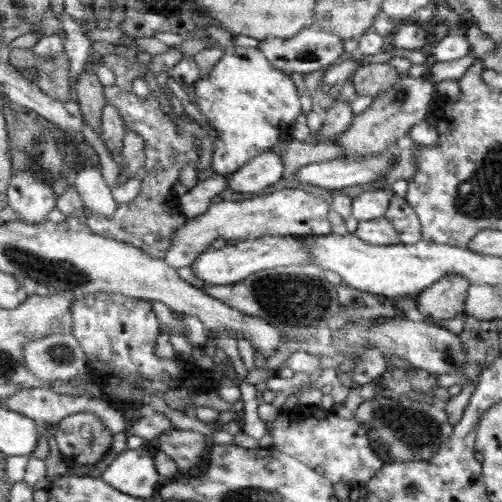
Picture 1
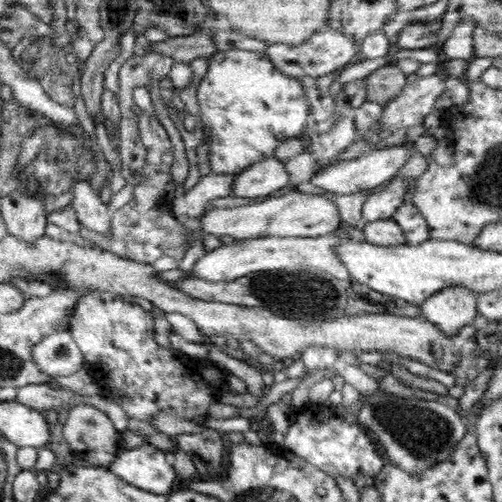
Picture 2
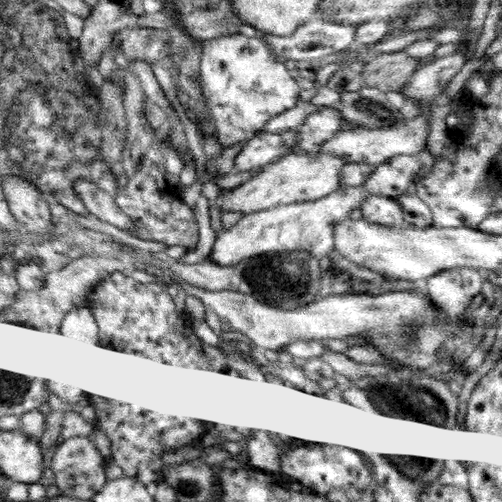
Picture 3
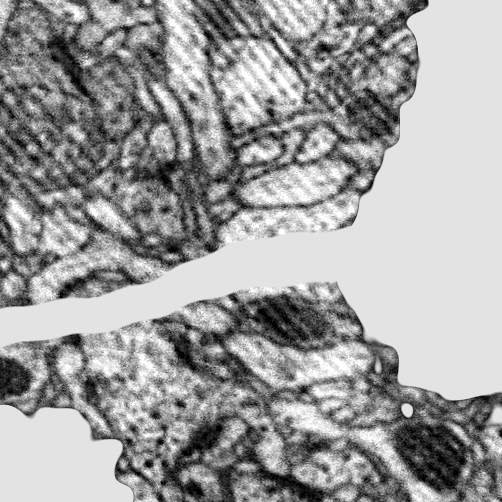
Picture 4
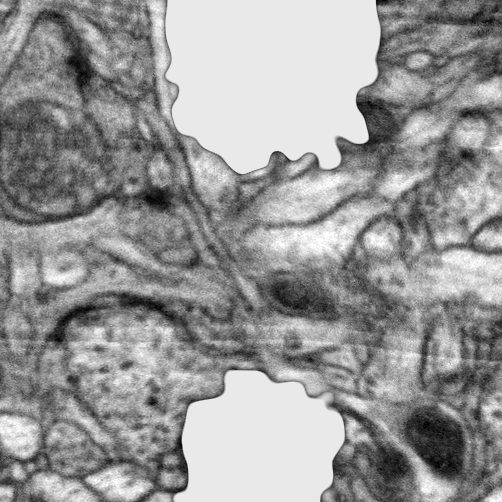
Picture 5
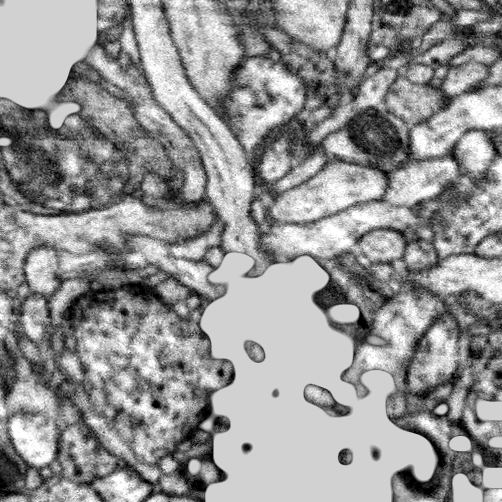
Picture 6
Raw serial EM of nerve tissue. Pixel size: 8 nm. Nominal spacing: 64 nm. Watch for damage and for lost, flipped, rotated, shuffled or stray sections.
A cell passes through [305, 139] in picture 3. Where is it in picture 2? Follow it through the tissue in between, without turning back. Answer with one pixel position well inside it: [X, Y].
[327, 148]

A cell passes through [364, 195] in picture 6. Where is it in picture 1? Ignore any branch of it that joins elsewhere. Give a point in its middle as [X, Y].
[288, 212]

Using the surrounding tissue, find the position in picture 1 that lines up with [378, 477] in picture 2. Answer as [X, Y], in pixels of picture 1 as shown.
[371, 478]

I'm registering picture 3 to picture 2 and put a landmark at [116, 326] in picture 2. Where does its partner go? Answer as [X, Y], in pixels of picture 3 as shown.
[137, 307]

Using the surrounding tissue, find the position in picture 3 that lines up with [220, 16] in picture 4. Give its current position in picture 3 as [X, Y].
[210, 21]

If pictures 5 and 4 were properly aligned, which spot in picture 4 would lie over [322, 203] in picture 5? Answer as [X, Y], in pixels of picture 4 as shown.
[325, 189]

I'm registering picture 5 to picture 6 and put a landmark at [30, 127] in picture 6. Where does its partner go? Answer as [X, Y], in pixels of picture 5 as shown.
[34, 119]

